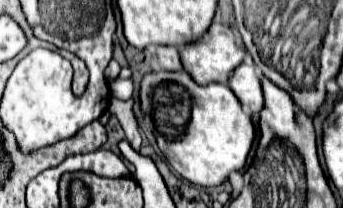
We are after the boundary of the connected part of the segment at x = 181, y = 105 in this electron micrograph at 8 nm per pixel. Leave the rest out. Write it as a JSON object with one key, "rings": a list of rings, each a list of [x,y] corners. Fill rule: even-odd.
{"rings":[[[151,71],[141,79],[139,103],[141,113],[155,123],[161,153],[183,179],[215,187],[225,183],[231,171],[245,167],[255,129],[251,115],[241,109],[225,83],[197,85],[185,71]]]}

